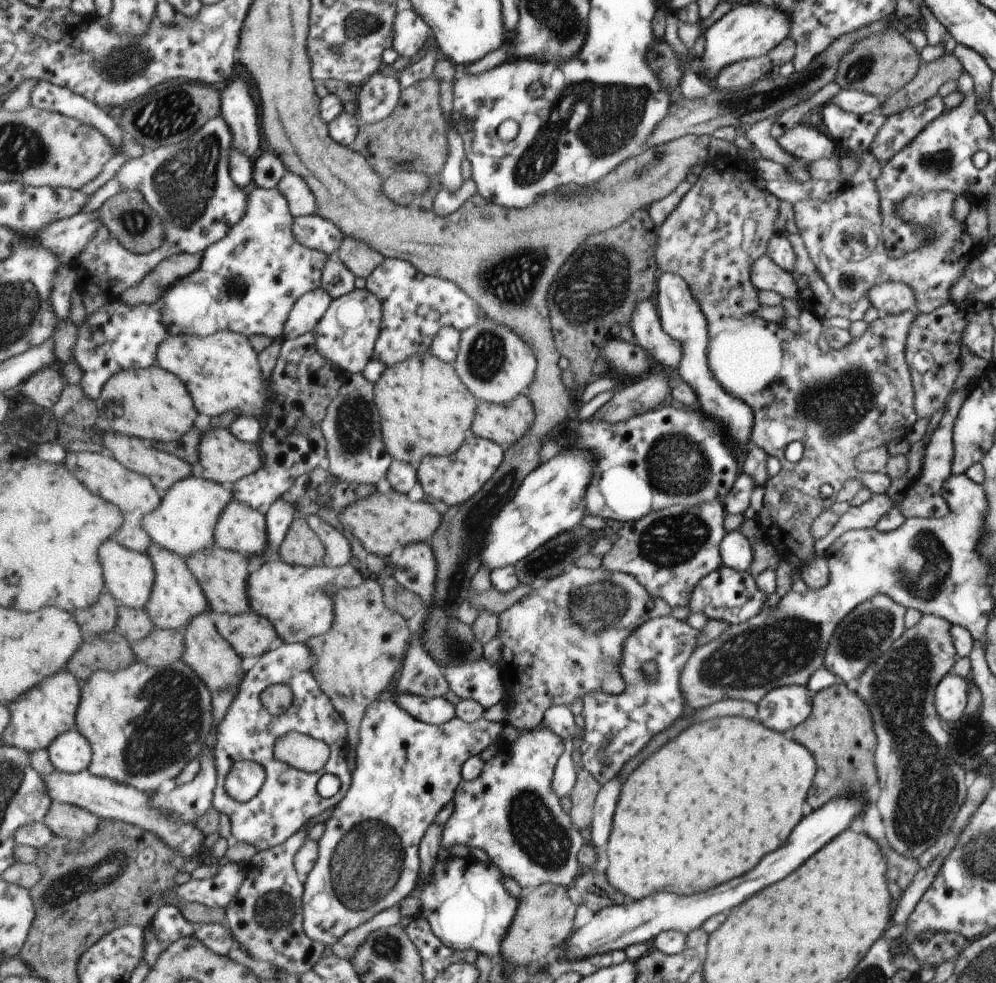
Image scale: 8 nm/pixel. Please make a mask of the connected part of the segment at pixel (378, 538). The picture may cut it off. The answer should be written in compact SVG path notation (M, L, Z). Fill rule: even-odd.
M392 490L389 493L369 495L367 498L350 504L341 514L340 522L345 530L349 530L370 552L383 558L401 546L431 540L442 525L443 514L437 512L432 501L411 500L405 493Z

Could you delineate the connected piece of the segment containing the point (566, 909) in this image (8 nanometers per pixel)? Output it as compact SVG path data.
M551 883L521 895L518 913L502 946L501 957L514 965L526 965L545 962L551 952L559 948L571 934L576 907L567 897L566 889Z

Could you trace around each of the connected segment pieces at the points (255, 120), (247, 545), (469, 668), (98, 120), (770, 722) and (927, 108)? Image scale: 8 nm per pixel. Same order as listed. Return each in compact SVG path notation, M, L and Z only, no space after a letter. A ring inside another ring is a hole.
M235 75L227 83L227 86L220 88L222 94L222 114L223 118L230 125L234 135L234 146L247 153L251 158L255 157L255 152L261 148L261 126L259 126L259 116L257 116L257 104L251 96L249 82L243 76Z
M233 498L215 525L214 535L219 548L240 552L248 558L260 555L268 545L265 511Z
M484 658L477 662L465 661L456 667L448 667L445 676L451 690L463 699L475 699L484 708L503 702L505 696L501 666L495 668Z
M43 79L32 88L31 100L34 107L76 118L83 124L96 128L109 139L119 154L122 153L120 150L125 138L121 126L107 114L106 109L87 100L83 95Z
M801 685L770 690L756 705L756 720L780 733L790 732L809 716L812 693Z
M935 94L929 100L904 108L887 117L870 145L870 153L879 162L889 160L898 150L913 140L919 131L943 112L942 98Z

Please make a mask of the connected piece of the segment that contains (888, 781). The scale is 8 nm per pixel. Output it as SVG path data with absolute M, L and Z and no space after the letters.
M922 614L917 623L904 630L902 636L858 678L855 691L869 706L878 745L874 746L874 762L878 767L879 790L875 806L884 826L889 848L898 855L916 858L933 846L939 833L947 832L953 824L953 814L966 802L968 788L963 780L963 768L947 754L947 732L941 728L941 716L934 702L935 684L953 668L957 660L951 638L951 622L939 615Z

